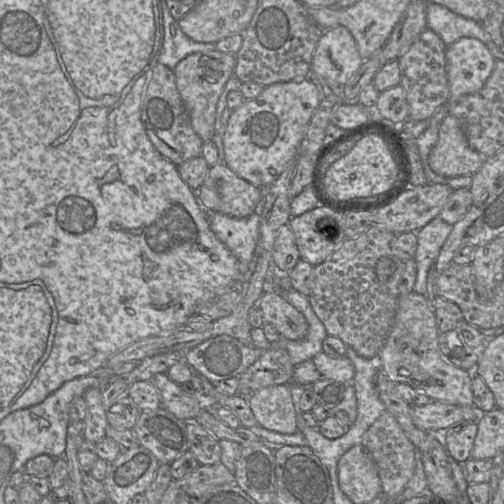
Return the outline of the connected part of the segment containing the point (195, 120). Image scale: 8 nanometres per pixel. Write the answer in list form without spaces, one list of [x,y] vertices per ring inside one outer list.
[[[213,50],[190,54],[174,68],[177,89],[188,111],[192,127],[203,141],[212,140],[215,135],[217,104],[235,67],[236,54]]]

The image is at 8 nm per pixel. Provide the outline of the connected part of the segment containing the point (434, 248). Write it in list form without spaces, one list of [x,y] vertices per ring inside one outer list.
[[[437,216],[415,232],[417,236],[417,250],[414,260],[416,262],[417,274],[414,292],[423,294],[428,299],[429,286],[427,285],[427,274],[451,230],[452,225]]]

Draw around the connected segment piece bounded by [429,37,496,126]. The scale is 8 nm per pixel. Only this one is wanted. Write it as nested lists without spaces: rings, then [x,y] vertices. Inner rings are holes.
[[[462,37],[448,45],[445,56],[450,97],[429,119],[429,125],[440,126],[449,113],[448,103],[482,89],[496,62],[483,42],[470,37]]]

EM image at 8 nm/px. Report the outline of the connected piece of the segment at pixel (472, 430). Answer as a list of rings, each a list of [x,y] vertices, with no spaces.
[[[466,422],[451,426],[441,433],[443,445],[450,457],[463,464],[471,458],[471,450],[478,431],[476,422]]]

